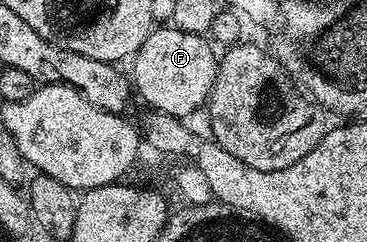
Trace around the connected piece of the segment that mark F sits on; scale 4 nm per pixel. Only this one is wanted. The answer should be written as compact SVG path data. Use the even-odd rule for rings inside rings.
M172 24L158 25L147 36L147 40L143 40L143 44L131 59L131 65L133 65L131 85L136 97L141 97L149 110L158 110L182 120L188 119L188 114L195 113L200 106L202 109L209 101L209 93L215 84L219 61L218 55L216 53L213 55L214 47L205 41L202 35L183 32Z

